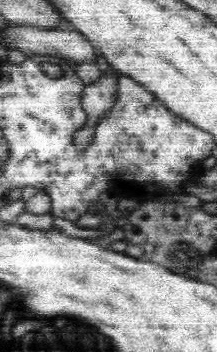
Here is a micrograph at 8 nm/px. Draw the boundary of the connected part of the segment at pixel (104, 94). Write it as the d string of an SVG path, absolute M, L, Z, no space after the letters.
M101 75L100 79L92 85L87 85L83 92L83 112L91 115L87 121L95 127L95 119L103 120L104 116L111 112L118 95L118 77L114 75Z

